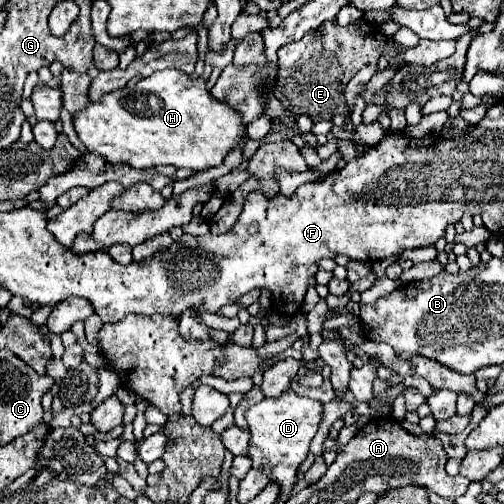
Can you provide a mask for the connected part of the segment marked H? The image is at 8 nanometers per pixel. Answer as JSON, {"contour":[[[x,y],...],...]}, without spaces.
{"contour":[[[173,69],[157,71],[135,83],[129,91],[129,101],[125,87],[89,103],[73,117],[73,127],[87,151],[105,157],[113,165],[127,163],[135,169],[173,165],[203,171],[219,167],[245,135],[241,115],[225,107],[225,103],[217,103],[201,77],[189,79]]]}

